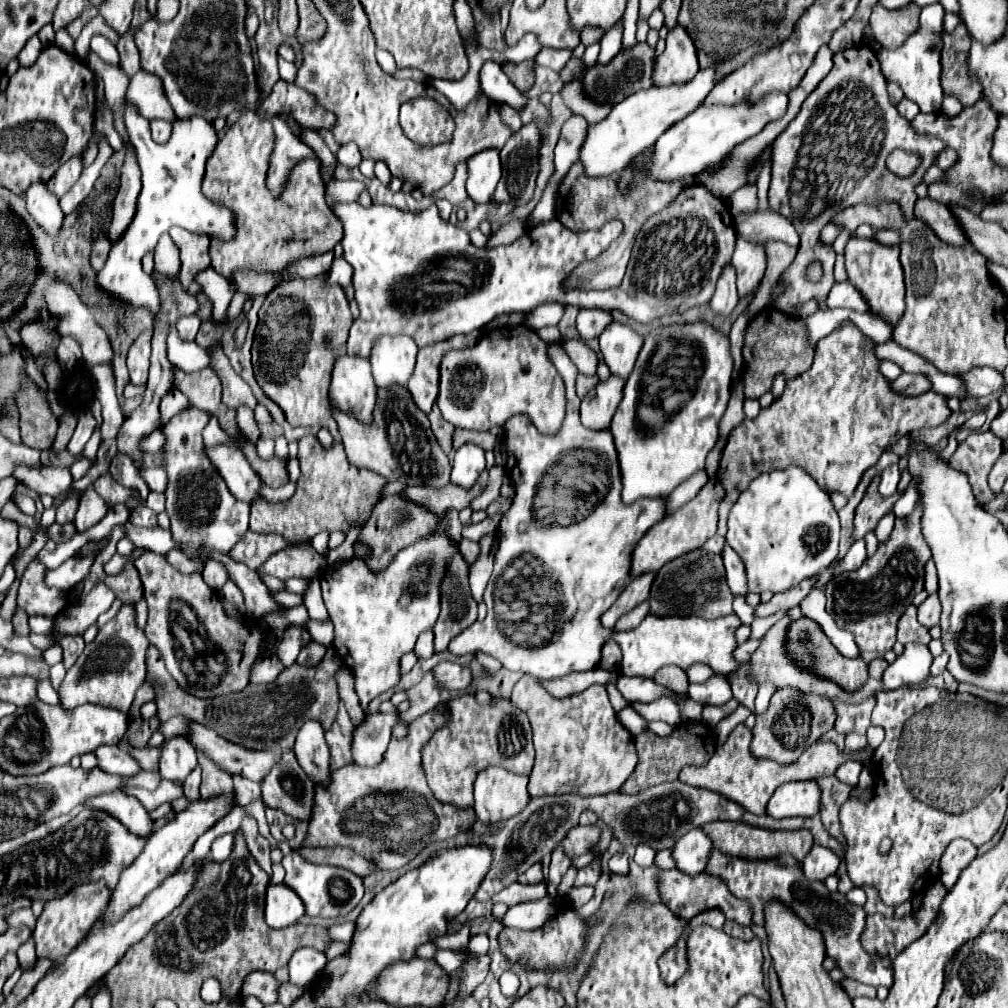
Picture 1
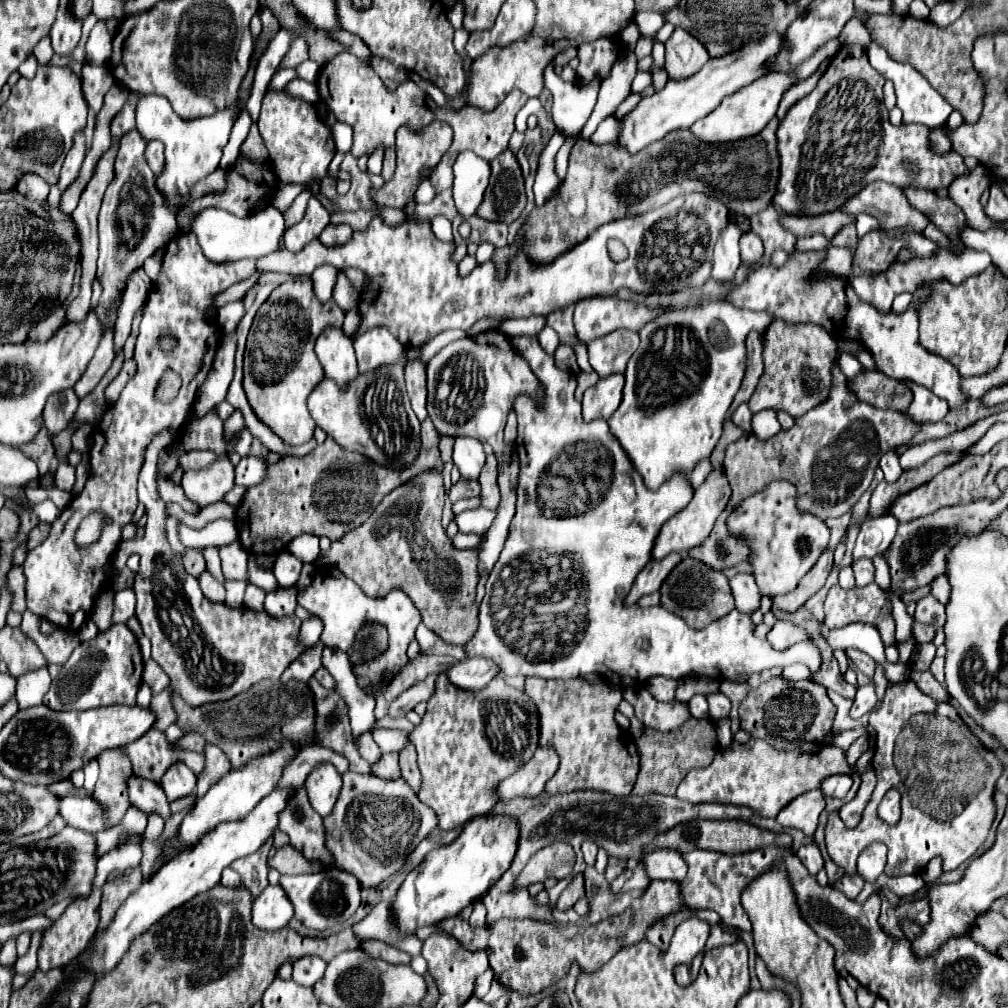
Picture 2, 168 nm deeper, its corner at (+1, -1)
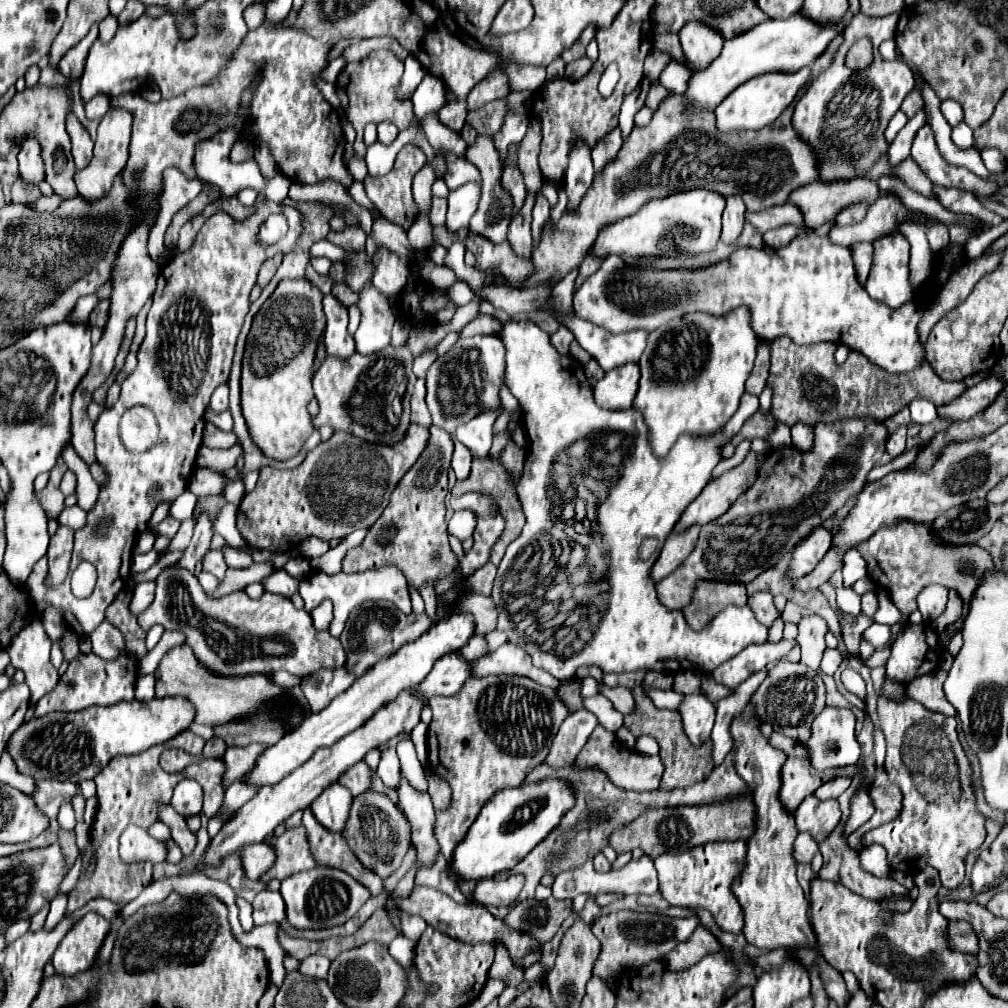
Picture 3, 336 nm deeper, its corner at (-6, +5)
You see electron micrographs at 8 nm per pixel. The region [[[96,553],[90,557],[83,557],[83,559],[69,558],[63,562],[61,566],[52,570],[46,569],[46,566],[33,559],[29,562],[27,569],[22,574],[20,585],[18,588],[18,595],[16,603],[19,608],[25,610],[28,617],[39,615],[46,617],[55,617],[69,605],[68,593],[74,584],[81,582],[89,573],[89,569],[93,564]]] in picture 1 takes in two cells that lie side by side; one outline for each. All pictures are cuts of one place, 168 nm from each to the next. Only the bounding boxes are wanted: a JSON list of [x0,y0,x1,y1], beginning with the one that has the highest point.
[[44,553,96,591],[16,559,69,617]]

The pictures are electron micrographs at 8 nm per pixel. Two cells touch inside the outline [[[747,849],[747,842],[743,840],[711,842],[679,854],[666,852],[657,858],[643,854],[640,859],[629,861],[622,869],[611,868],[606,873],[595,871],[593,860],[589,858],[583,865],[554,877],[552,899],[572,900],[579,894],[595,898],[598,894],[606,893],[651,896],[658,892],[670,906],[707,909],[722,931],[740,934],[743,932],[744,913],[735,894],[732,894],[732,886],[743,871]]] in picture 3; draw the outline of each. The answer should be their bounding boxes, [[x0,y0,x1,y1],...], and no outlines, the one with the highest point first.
[[655,840,747,934],[552,854,658,900]]

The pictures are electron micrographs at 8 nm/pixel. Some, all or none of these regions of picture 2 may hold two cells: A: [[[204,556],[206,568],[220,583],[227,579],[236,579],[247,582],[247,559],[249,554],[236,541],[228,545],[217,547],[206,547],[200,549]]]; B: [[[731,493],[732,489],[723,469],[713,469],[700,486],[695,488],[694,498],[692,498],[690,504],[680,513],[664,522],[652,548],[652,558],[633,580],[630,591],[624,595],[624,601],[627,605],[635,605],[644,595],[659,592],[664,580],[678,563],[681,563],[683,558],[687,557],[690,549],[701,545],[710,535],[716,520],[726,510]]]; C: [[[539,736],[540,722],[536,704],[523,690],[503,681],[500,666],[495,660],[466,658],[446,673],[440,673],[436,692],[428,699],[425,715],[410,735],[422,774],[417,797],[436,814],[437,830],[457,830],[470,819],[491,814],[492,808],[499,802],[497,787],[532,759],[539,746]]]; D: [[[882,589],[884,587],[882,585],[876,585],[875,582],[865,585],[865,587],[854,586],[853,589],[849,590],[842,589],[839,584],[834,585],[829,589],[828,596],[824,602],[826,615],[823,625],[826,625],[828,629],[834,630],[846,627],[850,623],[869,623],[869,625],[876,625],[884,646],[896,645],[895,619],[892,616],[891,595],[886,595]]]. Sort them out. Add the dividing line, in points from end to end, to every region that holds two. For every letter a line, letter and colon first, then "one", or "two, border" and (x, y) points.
A: two, border (219, 548), (220, 568), (225, 579)
B: two, border (683, 557), (678, 552), (669, 552), (659, 559), (652, 558)
C: two, border (446, 673), (450, 681), (470, 690), (478, 690), (500, 675)
D: one

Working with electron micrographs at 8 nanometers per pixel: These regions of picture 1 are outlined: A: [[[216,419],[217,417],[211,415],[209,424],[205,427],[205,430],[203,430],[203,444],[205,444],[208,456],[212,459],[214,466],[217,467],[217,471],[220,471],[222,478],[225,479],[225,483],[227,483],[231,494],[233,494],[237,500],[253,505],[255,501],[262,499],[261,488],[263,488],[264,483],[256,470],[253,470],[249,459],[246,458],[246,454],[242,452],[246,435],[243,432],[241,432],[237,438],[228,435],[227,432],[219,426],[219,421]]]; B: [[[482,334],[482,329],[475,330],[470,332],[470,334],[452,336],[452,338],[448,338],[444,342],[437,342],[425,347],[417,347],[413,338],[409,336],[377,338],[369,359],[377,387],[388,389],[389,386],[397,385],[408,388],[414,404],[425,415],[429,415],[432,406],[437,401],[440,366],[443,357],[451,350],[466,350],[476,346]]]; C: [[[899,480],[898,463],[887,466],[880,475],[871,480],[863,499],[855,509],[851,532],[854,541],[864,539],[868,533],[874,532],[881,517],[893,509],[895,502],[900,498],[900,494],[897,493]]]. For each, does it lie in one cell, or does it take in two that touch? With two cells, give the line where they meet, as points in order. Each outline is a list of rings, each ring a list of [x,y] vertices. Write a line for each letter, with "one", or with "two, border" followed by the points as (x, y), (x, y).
A: two, border (206, 447), (231, 444), (241, 449)
B: two, border (418, 347), (415, 368), (408, 380), (407, 386)
C: two, border (880, 475), (877, 492), (883, 497), (896, 493)

